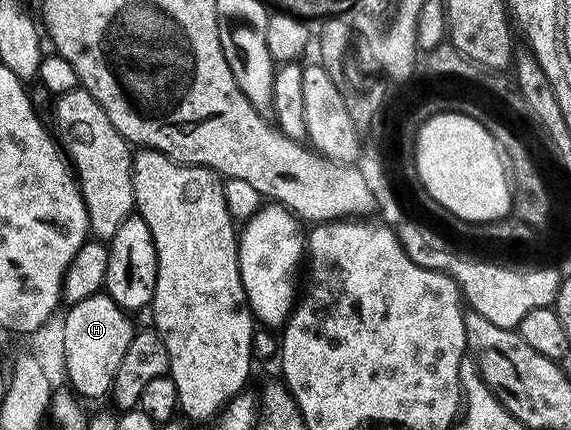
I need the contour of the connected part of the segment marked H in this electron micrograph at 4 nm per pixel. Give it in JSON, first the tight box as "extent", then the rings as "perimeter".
{"extent":[64,291,137,398],"perimeter":[[[100,291],[87,299],[72,304],[64,316],[65,323],[65,367],[70,388],[80,398],[103,397],[112,392],[117,367],[129,351],[129,343],[137,331],[130,321],[128,310]]]}

